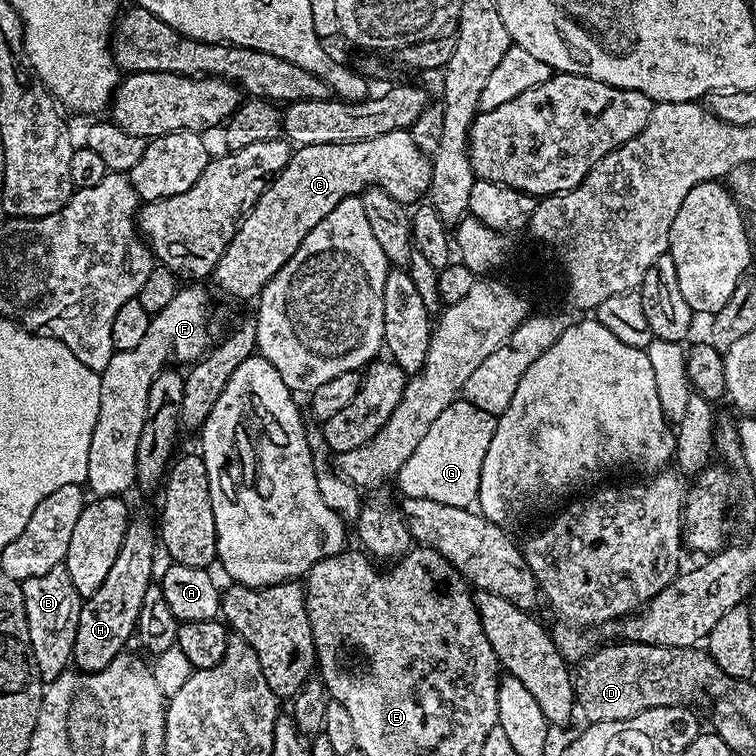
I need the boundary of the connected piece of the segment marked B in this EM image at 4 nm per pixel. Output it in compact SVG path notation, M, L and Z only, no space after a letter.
M62 566L38 578L23 581L26 622L30 630L32 657L38 666L40 679L47 682L69 671L74 650L74 634L78 634L78 614L82 598L70 582L70 574Z

